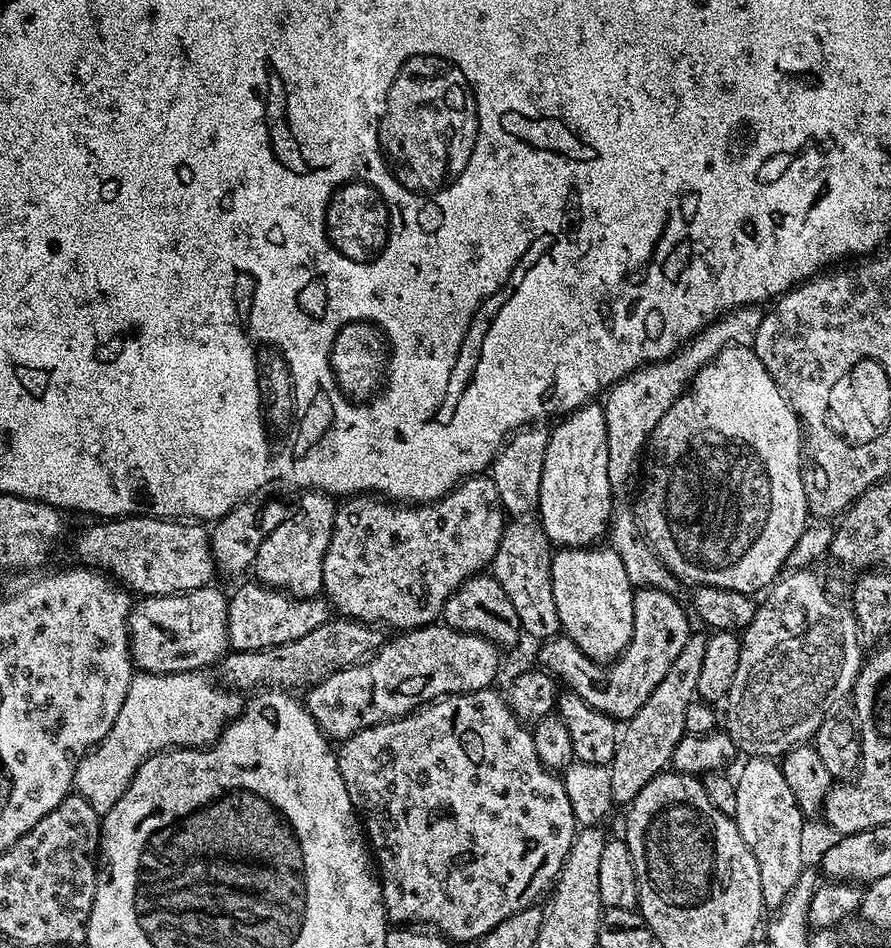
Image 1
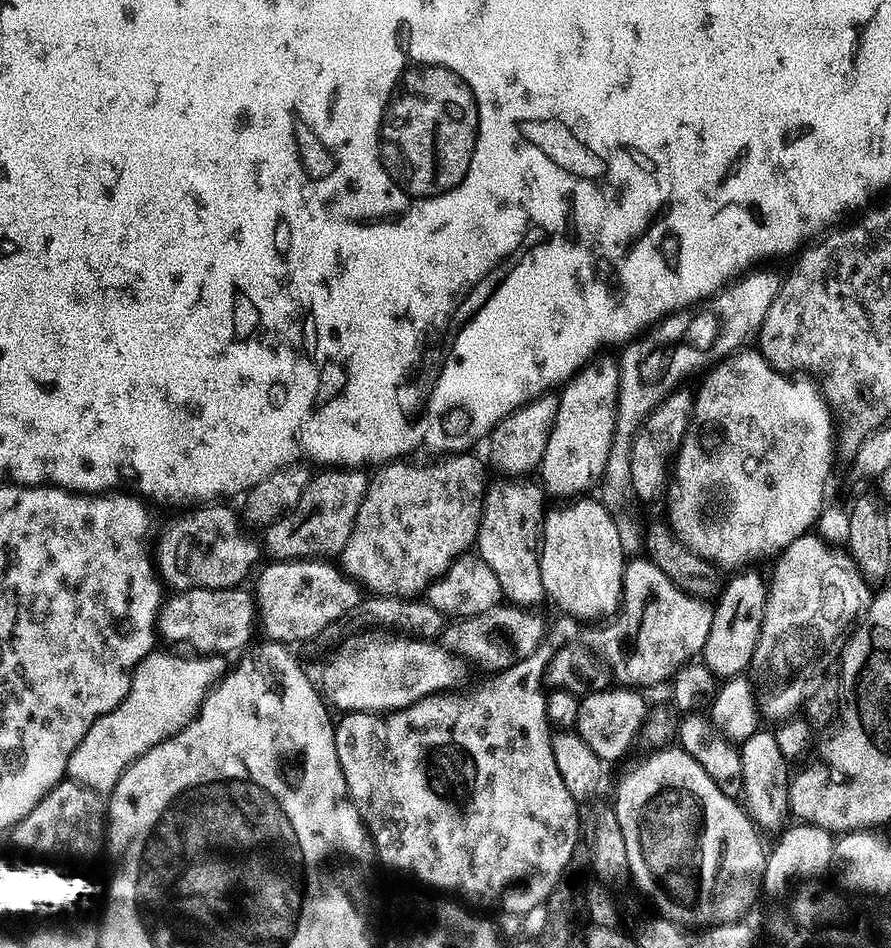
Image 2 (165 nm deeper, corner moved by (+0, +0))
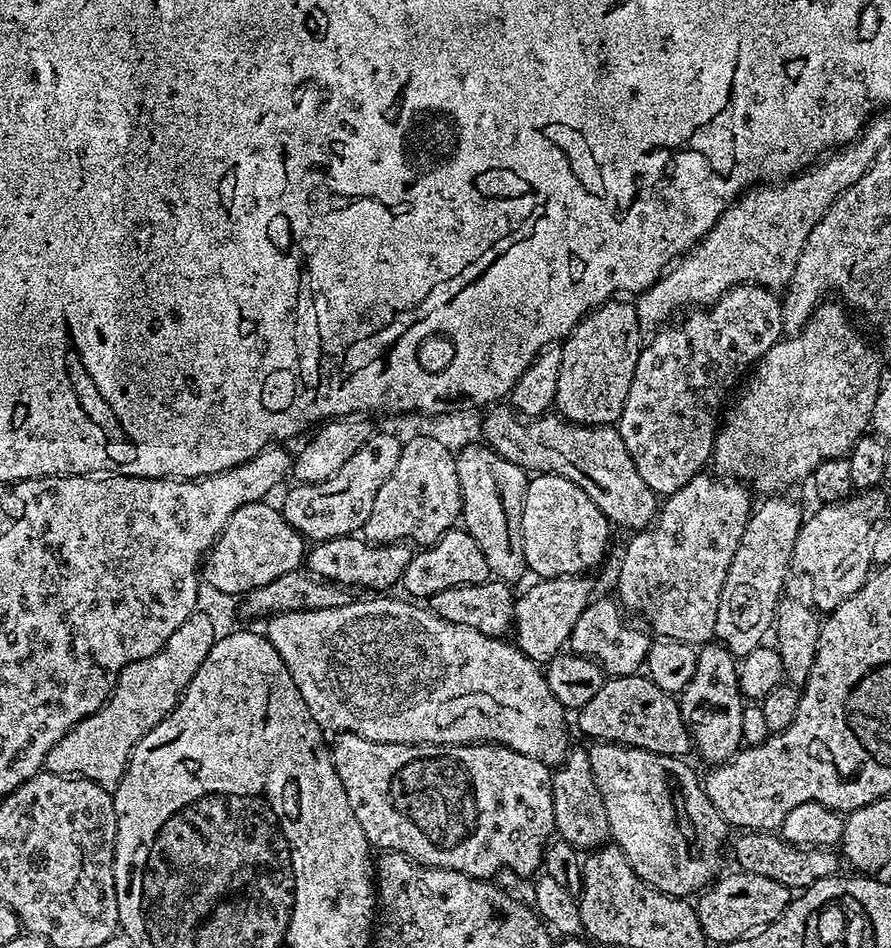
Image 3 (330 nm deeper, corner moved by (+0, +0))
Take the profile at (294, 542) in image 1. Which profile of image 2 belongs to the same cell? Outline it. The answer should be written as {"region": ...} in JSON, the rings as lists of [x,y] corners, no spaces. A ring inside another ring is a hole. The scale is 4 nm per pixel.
{"region":[[[332,466],[327,470],[320,470],[313,475],[312,480],[306,486],[302,498],[284,516],[279,516],[273,524],[267,525],[263,543],[269,557],[276,560],[306,560],[309,558],[332,558],[343,552],[346,542],[352,533],[354,518],[358,518],[358,506],[362,506],[362,498],[366,498],[369,473],[363,467],[346,468]]]}

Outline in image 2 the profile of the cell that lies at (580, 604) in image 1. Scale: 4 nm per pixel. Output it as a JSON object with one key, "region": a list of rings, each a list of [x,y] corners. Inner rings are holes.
{"region":[[[576,498],[568,504],[565,508],[556,508],[547,513],[542,521],[542,539],[538,544],[538,555],[540,558],[540,573],[542,574],[542,586],[544,587],[544,595],[550,601],[560,607],[559,611],[566,616],[574,616],[581,622],[587,622],[587,620],[596,620],[599,616],[608,618],[613,615],[620,607],[620,591],[624,588],[624,566],[626,563],[626,553],[622,542],[620,541],[620,533],[622,531],[621,525],[616,525],[616,520],[599,504],[596,500],[588,500],[592,498]]]}

